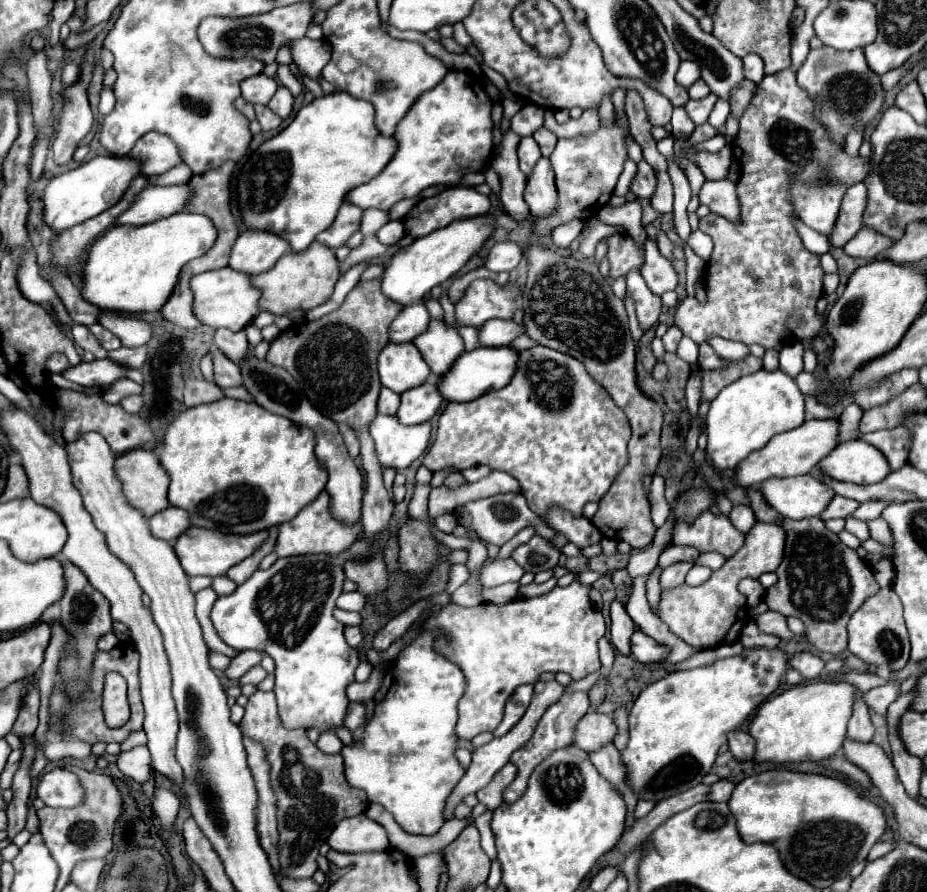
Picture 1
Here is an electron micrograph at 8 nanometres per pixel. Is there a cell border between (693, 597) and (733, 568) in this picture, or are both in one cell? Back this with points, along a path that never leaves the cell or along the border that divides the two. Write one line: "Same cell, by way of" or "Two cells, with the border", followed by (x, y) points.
Same cell, by way of (713, 585)

